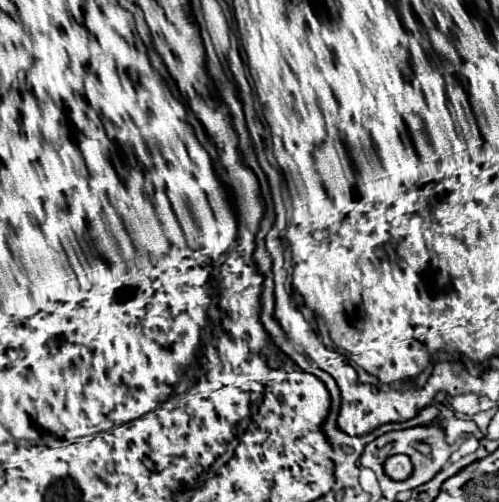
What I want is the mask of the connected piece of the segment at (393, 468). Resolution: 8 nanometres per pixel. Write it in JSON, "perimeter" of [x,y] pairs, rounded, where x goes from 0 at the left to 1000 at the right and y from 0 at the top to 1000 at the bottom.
{"perimeter":[[[792,904],[772,916],[772,944],[784,956],[816,956],[828,944],[828,924],[812,904]]]}

